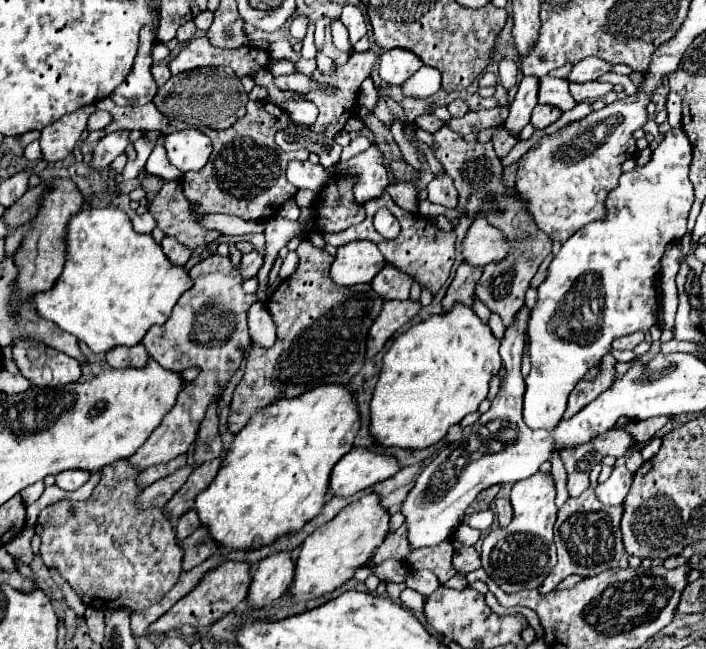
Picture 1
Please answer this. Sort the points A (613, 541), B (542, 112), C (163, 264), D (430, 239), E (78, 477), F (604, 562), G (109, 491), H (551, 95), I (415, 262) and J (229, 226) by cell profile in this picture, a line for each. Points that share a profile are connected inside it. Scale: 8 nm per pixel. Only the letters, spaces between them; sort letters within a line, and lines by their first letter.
A F
B
C
D I
E
G
H
J

